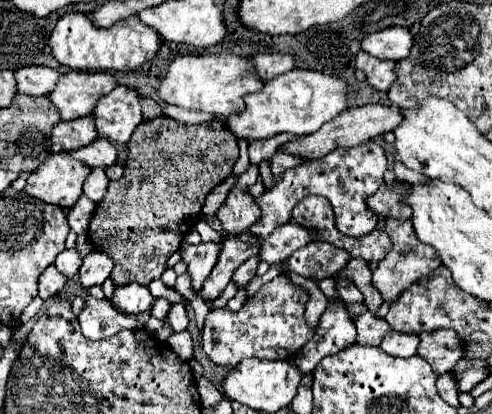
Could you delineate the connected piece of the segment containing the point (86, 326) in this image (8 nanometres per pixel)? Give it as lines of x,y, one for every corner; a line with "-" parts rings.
85,297
85,309
79,315
79,325
85,337
89,339
105,339
121,329
141,329
143,323
135,317
129,317
117,311
109,299

